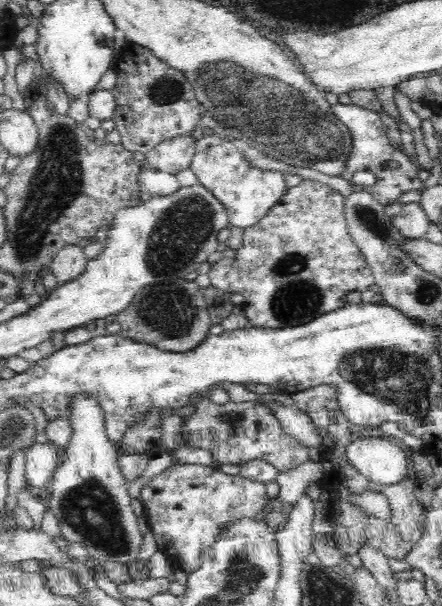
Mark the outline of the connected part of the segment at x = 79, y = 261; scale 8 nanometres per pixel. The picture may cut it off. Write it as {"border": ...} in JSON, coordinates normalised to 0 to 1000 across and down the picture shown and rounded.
{"border":[[[145,403],[145,408],[127,416],[113,441],[122,446],[136,470],[172,460],[172,455],[195,441],[197,431],[188,409],[176,403]]]}

